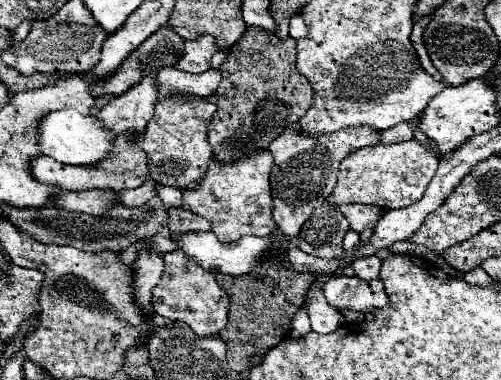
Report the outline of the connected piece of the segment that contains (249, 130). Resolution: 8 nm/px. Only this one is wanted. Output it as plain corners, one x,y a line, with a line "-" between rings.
246,30
244,36
230,48
228,60
220,68
222,82
216,90
218,110
214,112
208,126
208,144
212,146
212,158
218,162
236,160
238,146
244,146
246,152
264,150
268,142
272,142
284,128
296,124
312,106
312,88
308,80
296,68
296,40
286,38
280,40
274,34
266,34
264,30

